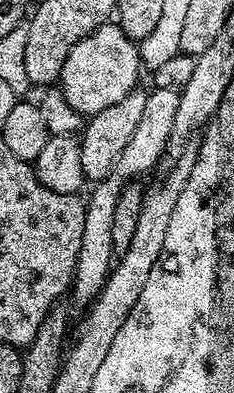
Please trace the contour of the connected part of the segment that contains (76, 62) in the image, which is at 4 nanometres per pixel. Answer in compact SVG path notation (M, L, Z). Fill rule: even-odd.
M108 21L89 33L89 37L81 37L81 41L69 49L58 86L63 87L63 95L73 110L80 111L83 117L90 117L101 113L101 109L109 109L109 105L117 105L121 97L136 90L139 71L141 64L136 40L130 39L119 28L118 22Z

